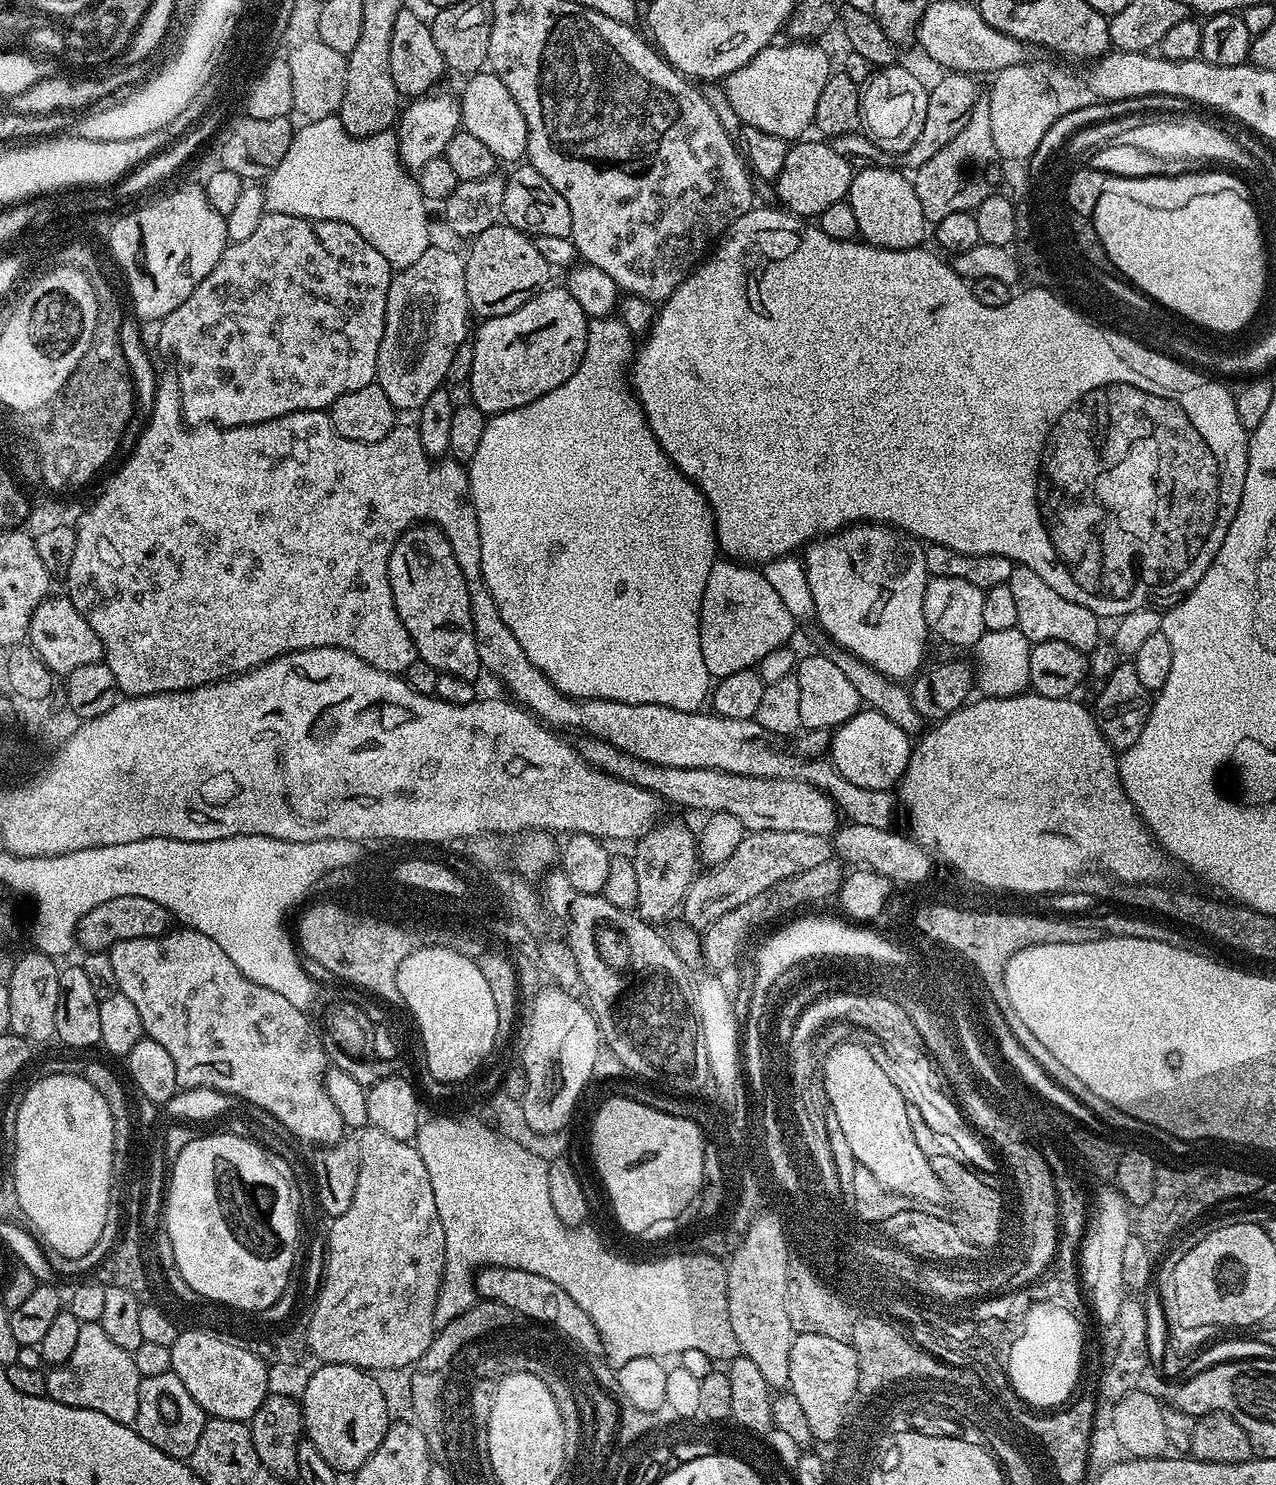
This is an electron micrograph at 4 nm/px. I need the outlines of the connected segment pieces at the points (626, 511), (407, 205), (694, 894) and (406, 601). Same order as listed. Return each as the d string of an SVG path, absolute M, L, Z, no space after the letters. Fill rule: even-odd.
M593 319L588 325L588 349L574 375L566 378L562 386L550 390L550 394L521 408L495 413L488 420L482 442L478 442L478 454L474 454L468 468L470 499L478 518L482 546L482 574L506 626L510 626L526 658L565 696L582 700L617 700L622 704L661 704L663 708L695 712L710 696L710 677L706 662L702 662L700 645L700 607L706 578L718 560L716 521L703 492L676 469L660 447L639 399L626 379L634 356L632 339L633 333L623 319Z
M339 115L324 116L321 120L313 120L303 125L305 128L293 135L288 149L284 157L278 162L276 168L271 169L267 173L268 185L263 185L264 207L268 212L281 212L282 214L290 214L291 216L302 216L309 220L337 220L343 224L354 226L354 230L358 230L358 234L362 234L362 238L366 238L366 242L370 242L370 246L374 246L374 250L378 250L378 254L382 254L382 258L386 258L389 264L397 269L407 268L421 258L423 252L430 245L428 239L428 212L426 201L422 193L420 193L419 183L406 171L403 164L400 163L400 149L398 140L391 131L379 132L377 136L351 136L342 126Z
M762 831L745 835L722 865L717 865L707 877L700 875L693 879L684 897L682 913L685 922L695 931L703 931L722 914L736 909L743 902L777 882L788 880L798 873L829 863L834 856L831 843L820 836L810 836L801 831Z
M417 522L412 527L407 528L405 532L400 533L396 537L396 545L392 547L392 553L388 559L388 577L390 578L390 590L394 598L394 606L396 607L396 619L399 627L408 631L408 636L412 639L412 644L416 647L415 655L419 659L429 663L430 666L438 673L445 672L451 676L457 676L463 680L475 681L476 677L480 675L482 669L480 666L480 659L478 658L478 646L476 645L476 634L472 631L472 603L470 602L470 594L468 593L468 583L464 581L462 570L458 566L458 562L454 558L454 550L450 546L450 542L444 537L444 533L436 527L435 524L427 522Z

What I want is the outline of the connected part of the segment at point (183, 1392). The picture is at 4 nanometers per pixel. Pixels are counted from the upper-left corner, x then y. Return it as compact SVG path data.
M175 1372L141 1379L134 1427L143 1440L150 1442L150 1446L162 1450L167 1456L173 1456L175 1460L187 1461L194 1446L198 1446L205 1419L205 1412L200 1409L198 1402L194 1402L194 1398L190 1398L190 1390L182 1386L182 1378L178 1378Z

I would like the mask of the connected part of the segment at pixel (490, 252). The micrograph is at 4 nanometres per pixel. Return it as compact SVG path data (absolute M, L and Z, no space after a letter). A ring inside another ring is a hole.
M498 222L471 241L472 249L464 260L462 275L466 282L466 298L469 309L480 318L505 316L518 306L525 304L549 283L550 267L546 258L538 252L534 239L529 238L517 228Z

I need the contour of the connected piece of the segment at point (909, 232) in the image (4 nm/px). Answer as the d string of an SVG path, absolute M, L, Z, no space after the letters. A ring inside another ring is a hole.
M862 168L853 175L846 197L858 218L860 236L877 248L914 248L921 243L926 221L922 202L918 202L916 185L903 171L890 168Z

